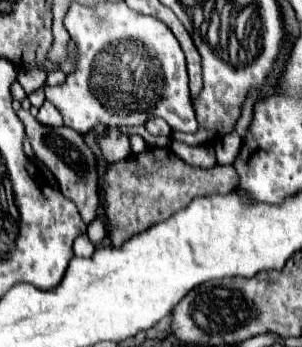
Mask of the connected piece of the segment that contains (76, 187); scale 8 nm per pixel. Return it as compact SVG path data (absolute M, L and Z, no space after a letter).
M18 109L16 115L24 123L24 129L34 153L42 159L42 163L50 169L56 183L60 185L60 193L64 193L64 197L76 203L76 207L80 209L80 215L84 217L84 223L92 223L98 217L98 161L92 149L84 143L80 133L68 127L60 127L56 135L56 129L48 129L40 125L26 109Z

